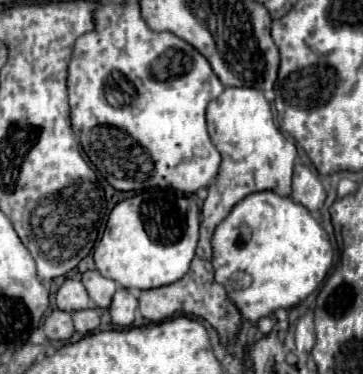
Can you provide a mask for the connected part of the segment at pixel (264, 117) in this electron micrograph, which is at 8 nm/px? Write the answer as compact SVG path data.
M225 88L223 94L213 100L207 108L207 128L215 148L221 154L219 174L213 186L209 186L209 196L203 204L201 240L197 246L197 256L203 260L213 258L211 238L215 228L227 218L237 202L245 196L273 190L279 196L291 194L291 174L297 158L297 148L291 138L285 138L273 122L271 104L257 88Z

